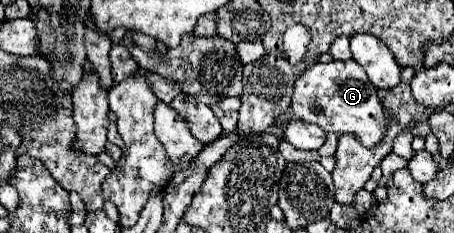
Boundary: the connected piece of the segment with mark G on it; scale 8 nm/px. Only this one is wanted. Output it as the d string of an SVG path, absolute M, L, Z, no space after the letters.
M332 61L314 63L308 67L294 85L292 111L296 119L320 125L326 133L354 133L364 145L376 145L384 133L388 119L382 111L382 103L376 95L376 87L368 81L368 75L356 61Z

